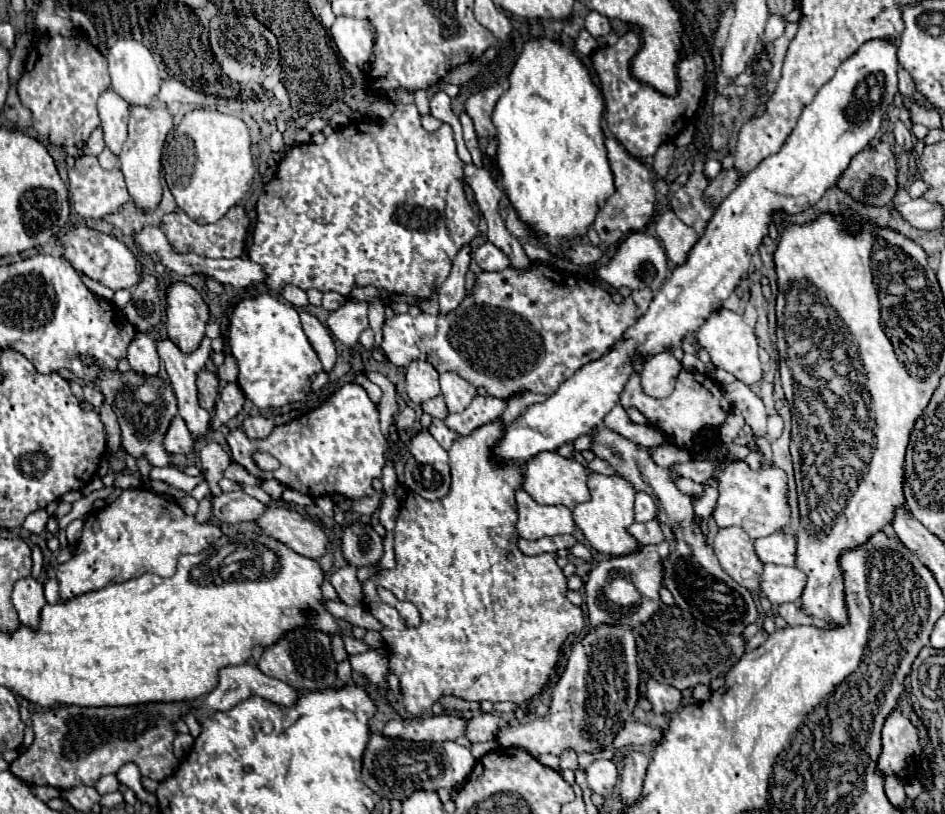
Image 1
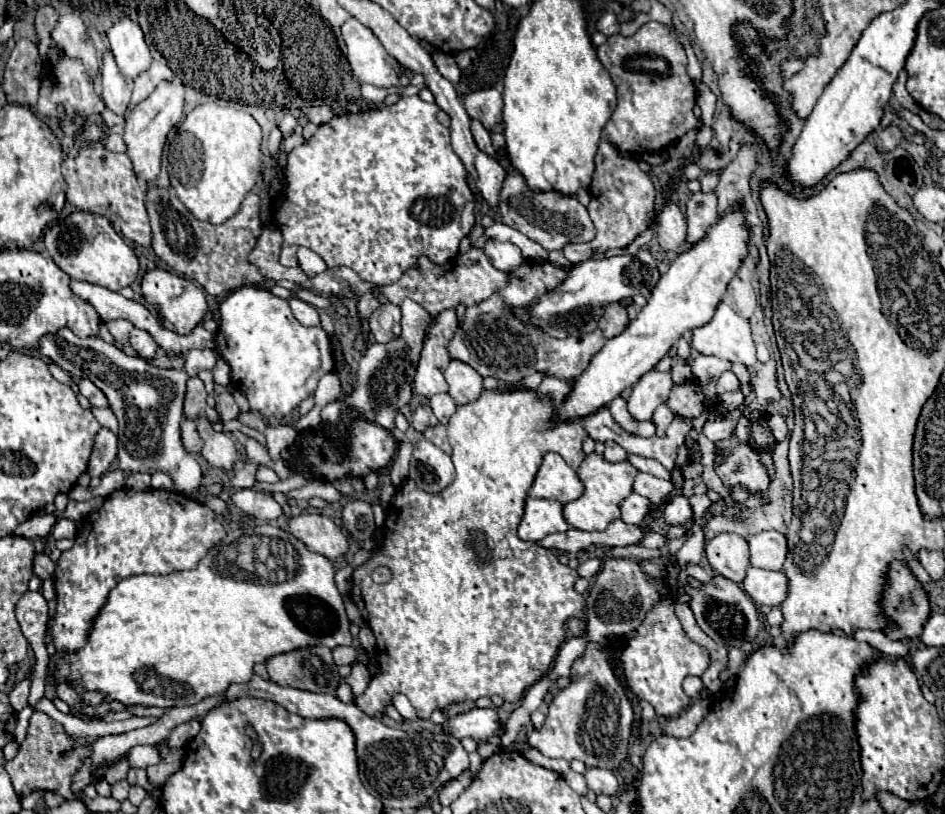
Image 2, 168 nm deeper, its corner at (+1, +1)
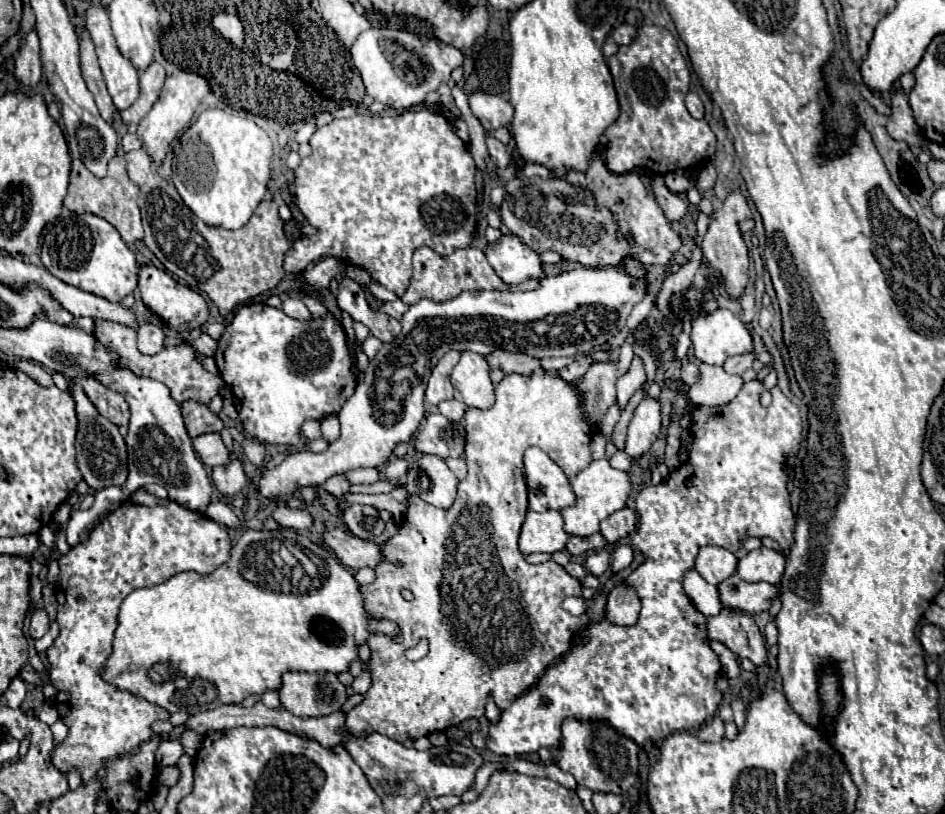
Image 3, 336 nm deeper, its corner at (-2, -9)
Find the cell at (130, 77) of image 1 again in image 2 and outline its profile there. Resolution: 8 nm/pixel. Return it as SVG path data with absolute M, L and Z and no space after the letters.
M121 17L109 31L107 39L111 45L111 51L117 59L117 65L121 73L125 73L125 79L131 83L141 71L149 67L151 53L143 39L143 31L139 23L131 21L129 17Z

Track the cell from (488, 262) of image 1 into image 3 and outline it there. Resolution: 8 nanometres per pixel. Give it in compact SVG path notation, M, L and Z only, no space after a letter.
M504 235L486 249L488 263L504 283L522 283L530 277L544 277L538 253L526 247L516 235Z

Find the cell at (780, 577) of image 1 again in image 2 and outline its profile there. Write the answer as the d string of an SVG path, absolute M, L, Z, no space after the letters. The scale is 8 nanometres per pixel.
M749 567L747 575L741 583L741 589L757 603L757 605L781 605L781 601L789 593L789 581L783 571L767 571Z

